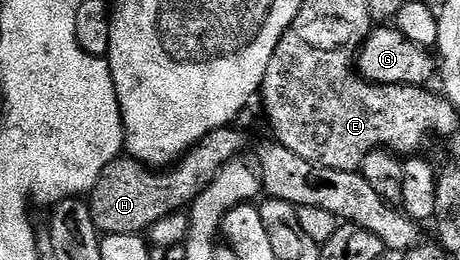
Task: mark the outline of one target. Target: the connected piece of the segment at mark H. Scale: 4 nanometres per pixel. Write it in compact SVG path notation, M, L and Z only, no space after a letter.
M230 126L207 134L197 147L190 148L184 158L176 161L171 170L154 170L128 154L118 156L99 174L99 182L87 200L97 231L105 236L148 233L163 218L188 209L193 199L211 186L222 166L238 159L244 148L244 134L237 126Z

